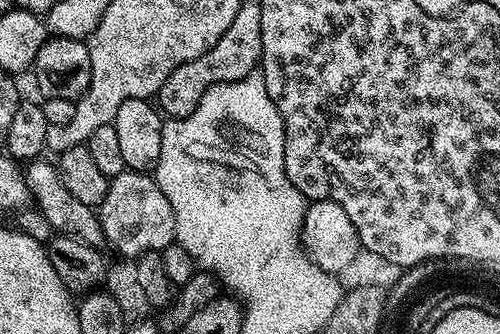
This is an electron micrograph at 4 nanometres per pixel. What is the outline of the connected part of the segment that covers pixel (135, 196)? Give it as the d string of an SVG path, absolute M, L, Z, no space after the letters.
M126 170L112 177L107 198L103 198L99 209L99 219L105 244L121 256L136 258L144 252L162 252L177 238L175 210L171 210L171 202L167 202L167 196L149 172Z

